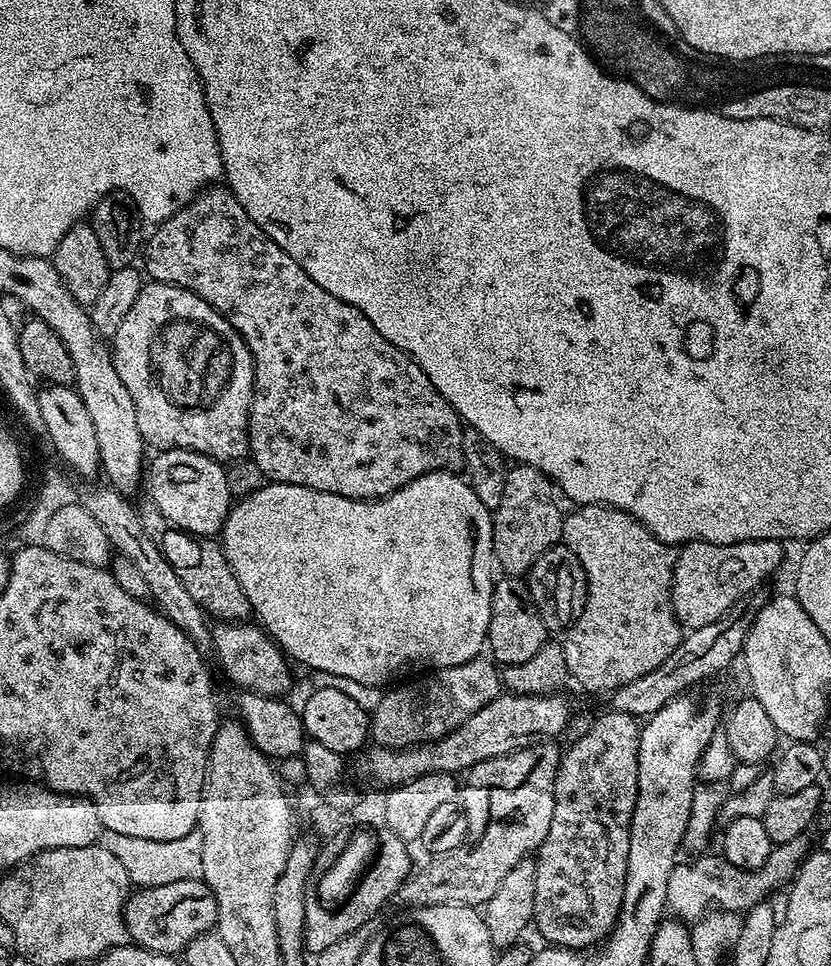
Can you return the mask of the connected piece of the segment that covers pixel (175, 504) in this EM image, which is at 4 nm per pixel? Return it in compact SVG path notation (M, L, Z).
M181 448L169 452L157 451L153 456L156 457L153 460L151 457L146 468L146 488L148 484L148 492L156 503L155 511L173 528L181 528L183 532L190 532L193 536L215 537L223 529L228 517L228 509L234 503L226 482L225 465L221 461L211 460L208 456Z

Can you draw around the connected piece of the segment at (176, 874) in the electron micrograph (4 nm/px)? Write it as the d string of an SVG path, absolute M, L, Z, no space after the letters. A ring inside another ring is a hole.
M103 829L98 843L125 866L129 881L140 888L157 888L160 885L169 885L170 882L195 880L201 877L202 846L200 835L196 832L173 841L156 842L153 839L132 838L130 835Z

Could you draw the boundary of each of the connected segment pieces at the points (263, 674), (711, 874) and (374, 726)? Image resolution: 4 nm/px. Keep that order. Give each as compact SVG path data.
M216 622L211 625L212 648L216 652L216 660L224 671L224 676L232 684L237 684L237 689L253 692L259 696L287 697L292 688L292 672L288 669L289 659L285 656L279 644L271 639L263 627L252 622Z
M807 835L795 836L790 842L775 845L763 866L751 870L734 866L720 854L700 854L689 864L677 863L668 883L667 907L671 915L684 922L695 922L708 915L710 910L737 914L750 911L758 906L758 902L768 900L771 892L778 891L780 887L783 889L800 871L801 861L810 852L808 839Z
M488 658L467 660L465 664L438 668L424 675L428 676L422 677L421 680L412 680L409 684L394 689L393 692L385 691L377 708L370 713L370 736L379 747L399 750L413 744L440 740L448 732L453 732L462 722L466 722L470 714L482 710L482 706L486 706L502 692L501 669Z

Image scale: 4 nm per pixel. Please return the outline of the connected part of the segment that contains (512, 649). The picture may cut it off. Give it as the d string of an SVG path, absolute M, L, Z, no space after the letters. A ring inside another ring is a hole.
M504 576L497 579L492 586L492 601L490 602L490 626L488 627L487 651L497 665L507 666L526 662L544 644L549 643L550 633L534 602L530 598L530 590L523 579L515 576Z

